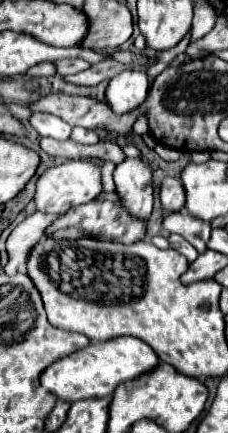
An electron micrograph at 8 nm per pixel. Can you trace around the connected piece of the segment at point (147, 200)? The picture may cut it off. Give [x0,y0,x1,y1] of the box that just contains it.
[115,158,153,220]

